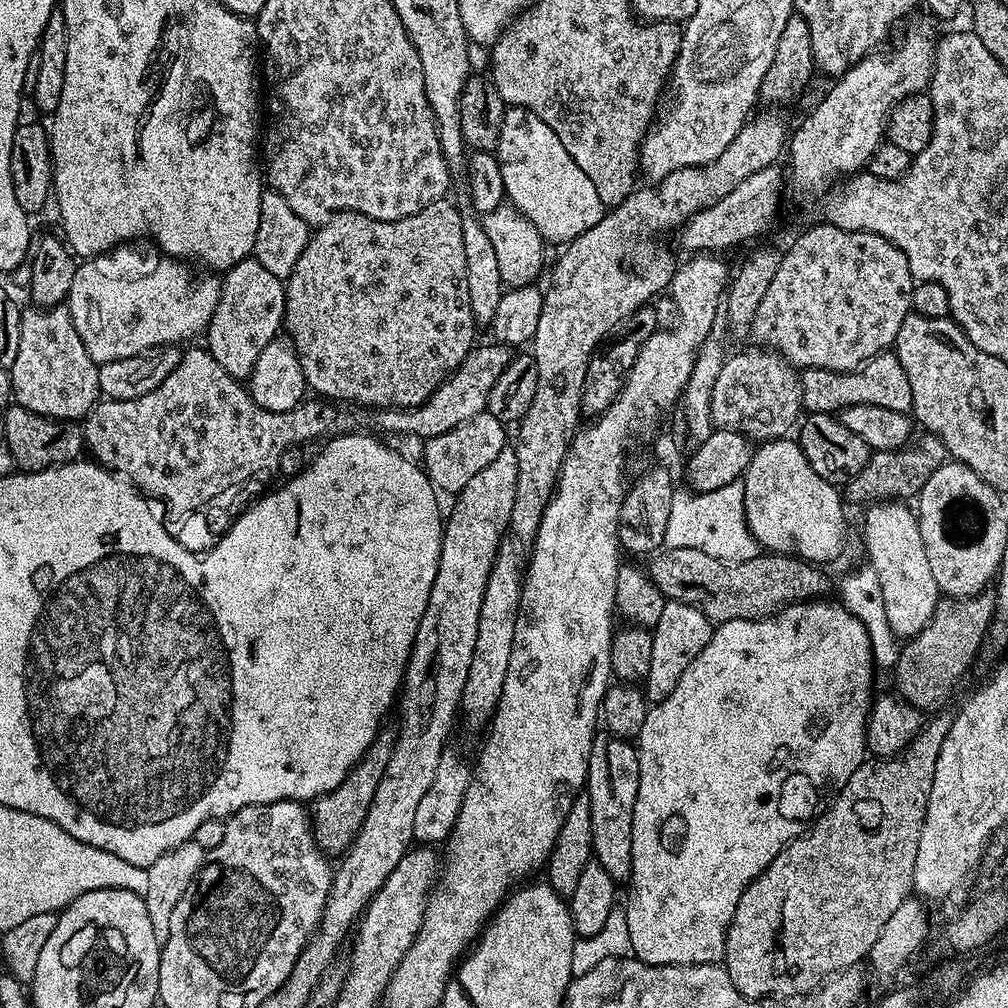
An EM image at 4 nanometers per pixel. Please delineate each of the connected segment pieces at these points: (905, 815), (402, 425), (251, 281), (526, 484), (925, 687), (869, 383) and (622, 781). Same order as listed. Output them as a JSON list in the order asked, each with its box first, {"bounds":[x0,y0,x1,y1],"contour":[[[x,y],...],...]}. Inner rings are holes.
[{"bounds":[722,714,952,1000],"contour":[[[932,714],[924,721],[919,736],[912,739],[911,744],[904,749],[902,755],[887,758],[872,758],[860,765],[854,774],[836,793],[834,799],[825,807],[824,811],[812,821],[810,827],[791,840],[785,848],[746,886],[742,898],[738,898],[738,906],[734,910],[734,918],[728,927],[728,937],[724,943],[724,955],[722,963],[728,969],[734,986],[743,996],[749,1000],[764,1000],[768,996],[793,996],[799,997],[807,994],[814,988],[819,988],[825,979],[836,972],[842,972],[845,968],[859,965],[860,959],[864,960],[868,951],[878,942],[878,934],[882,934],[882,926],[886,926],[890,914],[902,906],[902,902],[913,895],[914,889],[914,857],[918,854],[918,838],[922,838],[922,822],[926,818],[926,806],[930,802],[930,786],[934,786],[934,770],[938,762],[938,754],[942,754],[942,742],[946,742],[946,734],[952,725],[952,716],[946,714]]]},{"bounds":[377,343,514,438],"contour":[[[487,343],[481,348],[480,345],[473,347],[463,362],[456,367],[455,372],[425,404],[416,408],[386,408],[377,411],[377,426],[388,432],[387,434],[431,438],[441,436],[443,432],[448,432],[454,426],[485,412],[490,390],[494,390],[494,382],[502,378],[502,370],[506,370],[514,355],[513,349],[507,344]]]},{"bounds":[206,258,284,382],"contour":[[[249,258],[223,273],[218,306],[206,329],[206,347],[214,362],[235,380],[244,382],[254,370],[254,362],[272,340],[281,335],[284,322],[284,286],[281,277],[270,274],[262,262]]]},{"bounds":[510,110,790,542],"contour":[[[764,110],[759,114],[753,115],[742,126],[742,130],[734,138],[734,142],[730,142],[730,146],[726,146],[726,150],[714,158],[714,162],[704,164],[701,168],[683,168],[682,170],[674,170],[670,175],[665,176],[663,180],[659,181],[655,186],[648,186],[652,188],[637,187],[621,204],[615,205],[611,210],[605,211],[604,217],[598,221],[590,230],[586,230],[578,238],[569,240],[564,252],[556,260],[556,265],[552,268],[552,281],[549,282],[548,288],[543,289],[544,301],[542,302],[542,314],[538,318],[538,330],[532,335],[530,341],[530,355],[534,358],[534,362],[538,366],[538,390],[534,390],[534,402],[530,402],[530,410],[526,410],[524,417],[518,421],[518,429],[520,433],[516,436],[516,444],[514,443],[514,451],[518,458],[518,486],[514,492],[514,510],[510,514],[510,532],[517,541],[531,542],[536,538],[536,531],[540,525],[542,514],[546,510],[546,506],[550,502],[552,492],[556,488],[556,479],[560,477],[562,464],[568,453],[569,446],[572,445],[572,439],[575,438],[578,429],[582,424],[582,413],[580,407],[582,406],[582,386],[586,382],[586,366],[592,361],[592,353],[597,351],[619,329],[620,325],[624,323],[628,317],[632,316],[649,303],[651,296],[656,296],[660,291],[667,289],[672,283],[672,277],[676,274],[678,267],[678,260],[675,260],[666,249],[660,248],[660,236],[664,236],[667,232],[675,233],[677,230],[684,227],[686,221],[692,216],[698,214],[702,210],[706,210],[710,206],[714,206],[714,202],[722,202],[722,198],[726,198],[726,194],[730,194],[730,190],[735,190],[736,187],[746,182],[746,178],[750,178],[750,174],[758,174],[758,170],[766,170],[773,167],[777,163],[776,159],[780,156],[780,151],[785,151],[786,141],[790,136],[790,128],[784,125],[784,120],[779,116],[779,111]]]},{"bounds":[892,592,995,714],"contour":[[[983,592],[975,597],[941,597],[927,626],[918,635],[911,637],[905,643],[907,645],[904,644],[899,651],[897,664],[892,669],[897,695],[926,714],[941,711],[943,709],[941,707],[949,700],[950,694],[966,667],[971,664],[988,626],[990,628],[993,623],[994,617],[995,597],[993,595]]]},{"bounds":[799,351,911,414],"contour":[[[891,351],[880,353],[854,372],[831,372],[825,368],[806,368],[799,373],[804,408],[809,413],[830,412],[839,414],[844,408],[859,404],[886,406],[886,410],[911,413],[910,382],[902,362]]]},{"bounds":[586,734,638,882],"contour":[[[598,734],[592,740],[592,749],[588,759],[588,782],[586,785],[586,795],[590,798],[590,822],[592,823],[592,855],[595,863],[610,874],[610,878],[617,882],[627,882],[632,879],[632,827],[634,826],[634,802],[638,798],[638,758],[636,757],[636,748],[633,747],[627,739],[611,734]]]}]

